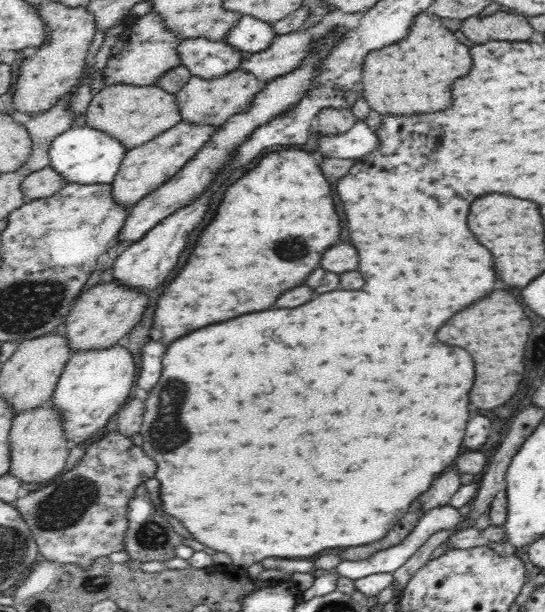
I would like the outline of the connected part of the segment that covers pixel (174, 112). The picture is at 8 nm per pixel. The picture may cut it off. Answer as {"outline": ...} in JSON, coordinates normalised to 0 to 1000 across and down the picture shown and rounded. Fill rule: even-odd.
{"outline":[[[215,137],[191,141],[169,158],[156,185],[158,204],[191,214],[217,227],[233,243],[244,243],[336,198],[321,152],[294,142]]]}

